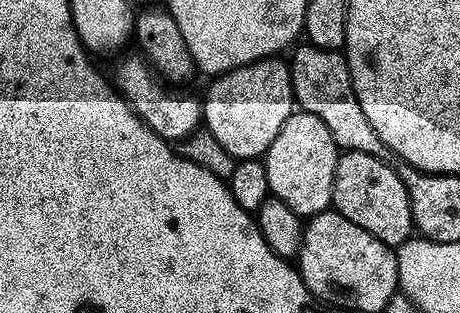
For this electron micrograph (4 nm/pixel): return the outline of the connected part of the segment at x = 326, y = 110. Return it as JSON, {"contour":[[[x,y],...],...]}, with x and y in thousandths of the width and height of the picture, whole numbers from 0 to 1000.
{"contour":[[[670,137],[654,141],[635,160],[637,195],[626,198],[639,326],[661,358],[683,361],[687,374],[702,380],[702,393],[711,393],[711,419],[720,419],[735,479],[789,482],[798,495],[815,495],[826,514],[846,514],[846,476],[833,444],[815,431],[815,406],[798,393],[798,367],[789,367],[789,342],[780,342],[748,166],[696,157]]]}

